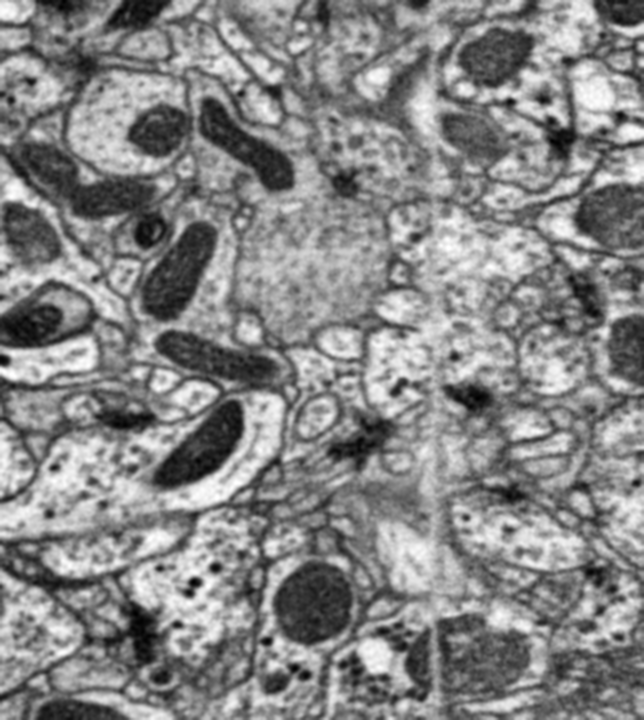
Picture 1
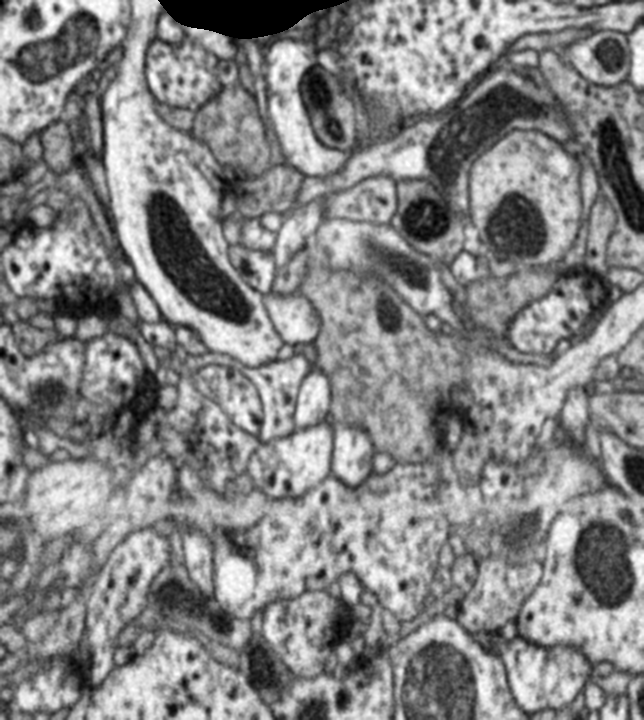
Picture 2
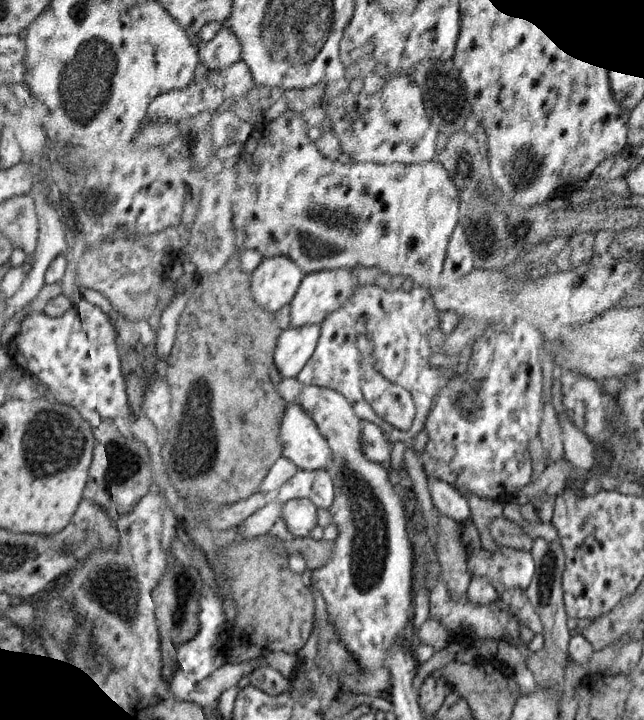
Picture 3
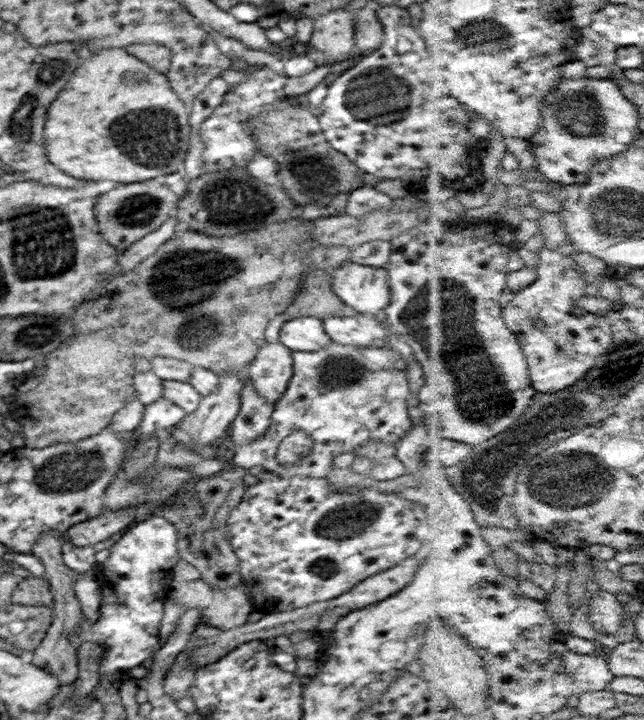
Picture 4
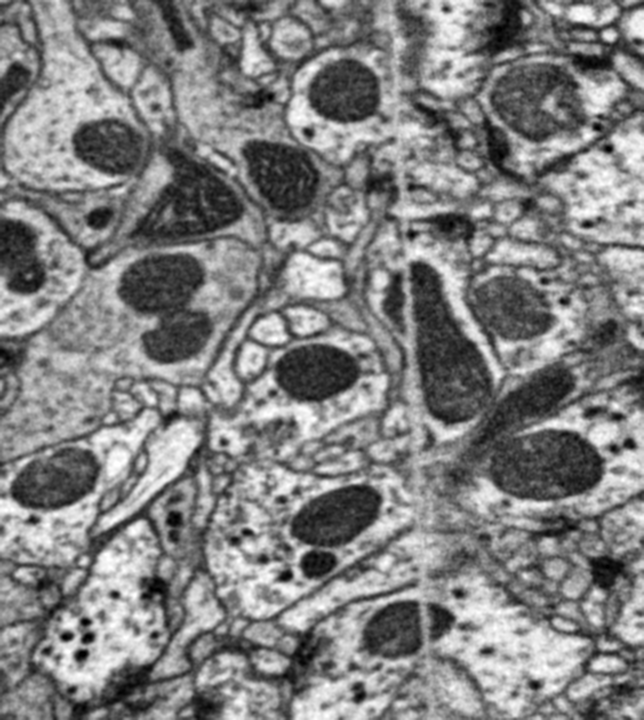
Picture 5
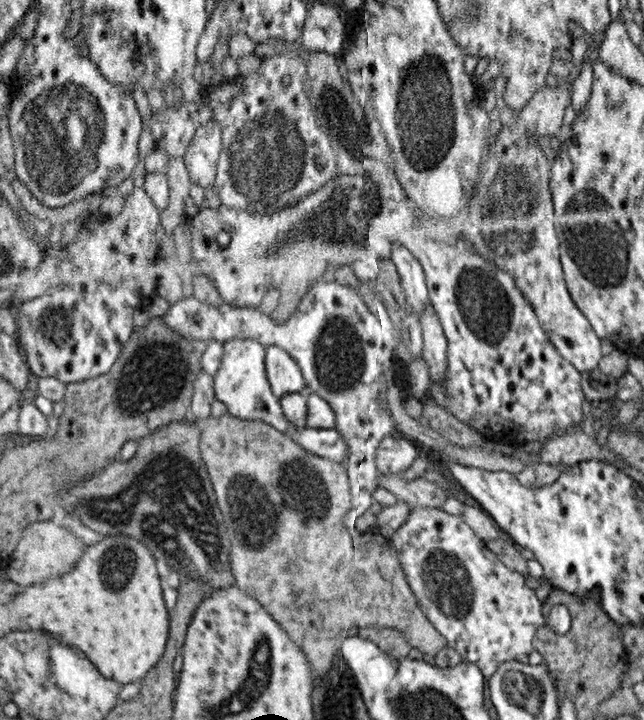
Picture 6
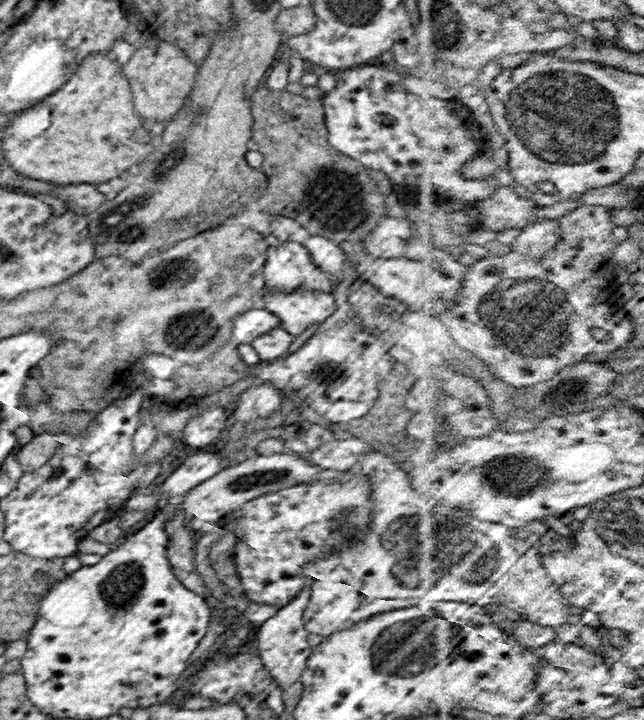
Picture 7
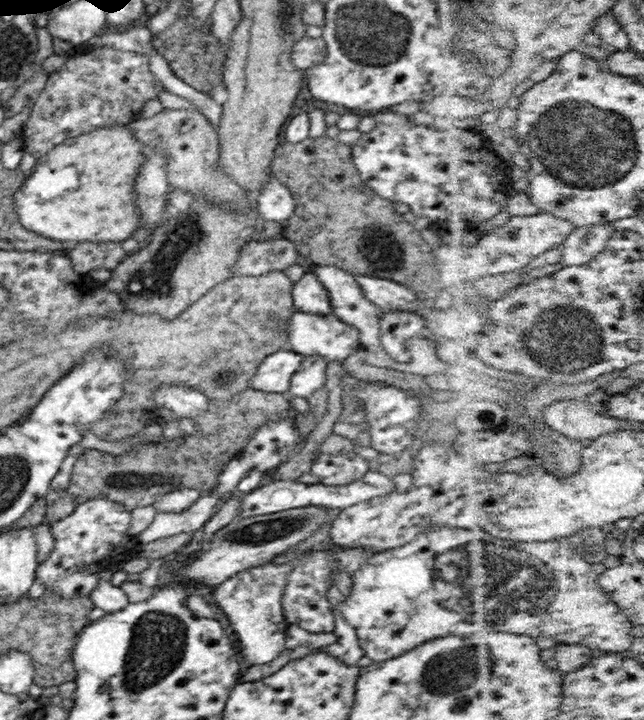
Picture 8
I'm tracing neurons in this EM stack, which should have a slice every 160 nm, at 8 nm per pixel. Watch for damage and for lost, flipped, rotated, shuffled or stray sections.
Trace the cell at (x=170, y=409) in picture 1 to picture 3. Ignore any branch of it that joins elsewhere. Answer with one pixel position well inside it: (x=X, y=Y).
(x=317, y=484)

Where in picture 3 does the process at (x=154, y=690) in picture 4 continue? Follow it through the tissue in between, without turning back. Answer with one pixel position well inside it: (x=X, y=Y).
(x=484, y=511)

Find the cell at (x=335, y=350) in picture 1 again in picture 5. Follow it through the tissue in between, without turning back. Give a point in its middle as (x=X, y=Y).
(x=271, y=330)

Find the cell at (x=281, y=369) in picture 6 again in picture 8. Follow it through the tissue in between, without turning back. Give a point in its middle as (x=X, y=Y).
(x=326, y=336)

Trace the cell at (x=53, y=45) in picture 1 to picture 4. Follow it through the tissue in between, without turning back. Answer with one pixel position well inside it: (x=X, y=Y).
(x=119, y=14)

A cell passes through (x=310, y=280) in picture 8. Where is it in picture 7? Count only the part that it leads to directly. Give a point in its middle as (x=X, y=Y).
(x=288, y=267)

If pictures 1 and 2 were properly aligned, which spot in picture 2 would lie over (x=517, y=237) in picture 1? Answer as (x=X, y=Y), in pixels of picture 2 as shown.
(x=417, y=589)

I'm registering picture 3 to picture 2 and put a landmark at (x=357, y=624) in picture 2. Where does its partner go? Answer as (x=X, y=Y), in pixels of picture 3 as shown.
(x=347, y=115)

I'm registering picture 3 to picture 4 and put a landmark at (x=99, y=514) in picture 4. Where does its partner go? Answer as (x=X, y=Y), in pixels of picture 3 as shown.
(x=378, y=616)

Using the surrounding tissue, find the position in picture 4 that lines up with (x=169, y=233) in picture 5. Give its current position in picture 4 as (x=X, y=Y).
(x=200, y=229)

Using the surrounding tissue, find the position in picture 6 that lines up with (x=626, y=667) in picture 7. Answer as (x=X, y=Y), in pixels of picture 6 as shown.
(x=608, y=14)

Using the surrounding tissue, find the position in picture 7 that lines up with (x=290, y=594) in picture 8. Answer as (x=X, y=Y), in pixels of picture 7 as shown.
(x=255, y=559)

